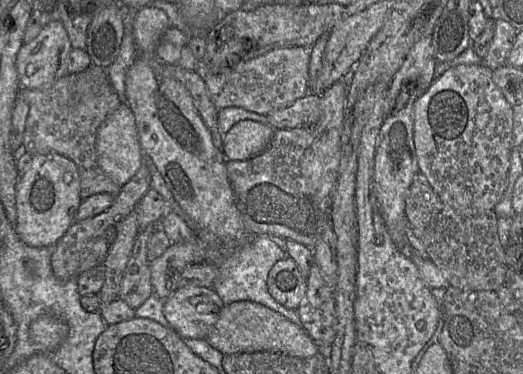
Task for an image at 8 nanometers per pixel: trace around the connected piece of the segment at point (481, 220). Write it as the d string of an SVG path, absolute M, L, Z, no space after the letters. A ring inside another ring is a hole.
M418 171L406 196L405 214L408 225L423 243L428 258L438 267L450 286L467 290L496 291L503 285L507 271L506 255L498 236L498 217L493 210L474 217L458 215L441 201L424 174Z

